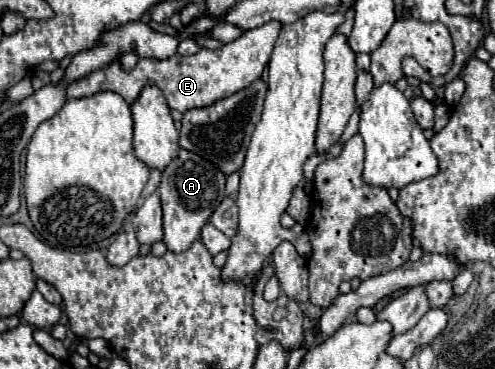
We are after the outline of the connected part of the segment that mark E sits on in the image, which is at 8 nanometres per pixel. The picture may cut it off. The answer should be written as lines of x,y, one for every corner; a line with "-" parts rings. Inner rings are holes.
271,20
271,22
267,22
255,30
243,32
237,40
223,44
217,50
201,48
197,54
187,56
187,58
183,58
179,54
175,54
167,60
139,58
137,66
129,72
121,66
119,60
115,60
107,68
95,70
91,74
71,82
65,88
65,92
67,92
67,98
81,98
81,96
97,94
101,90
111,90
111,92
121,94
129,104
133,104
133,100
139,96
145,82
151,80
165,94
169,108
175,108
179,112
187,112
191,108
203,108
203,106
213,104
215,100
221,100
225,96
231,96
231,94
247,88
251,82
261,78
261,74
269,62
273,44
277,40
279,28
281,28
281,24
277,20

